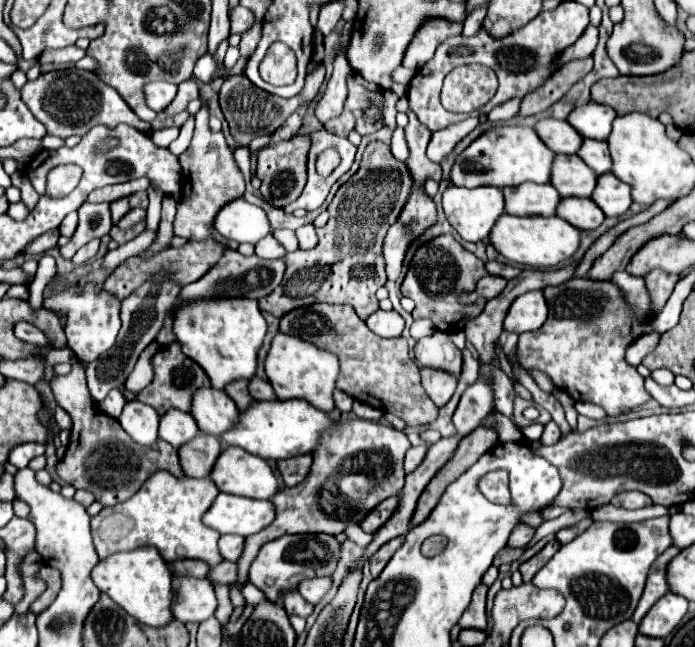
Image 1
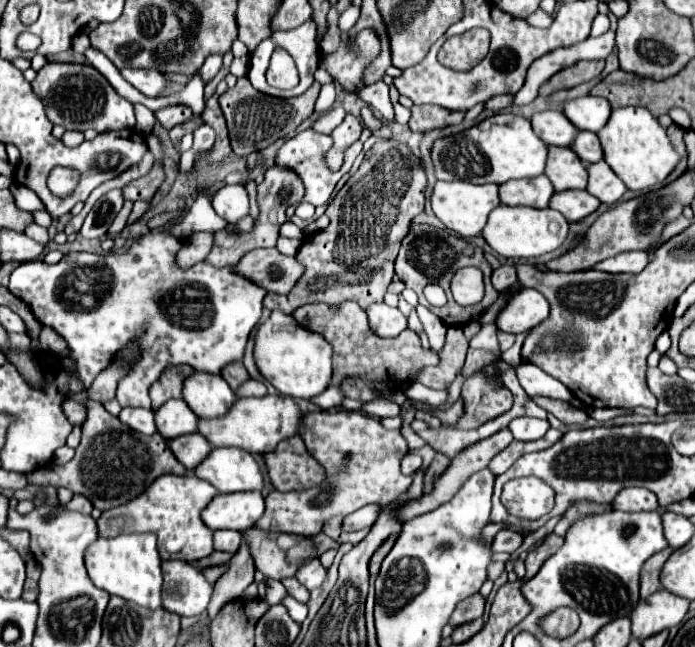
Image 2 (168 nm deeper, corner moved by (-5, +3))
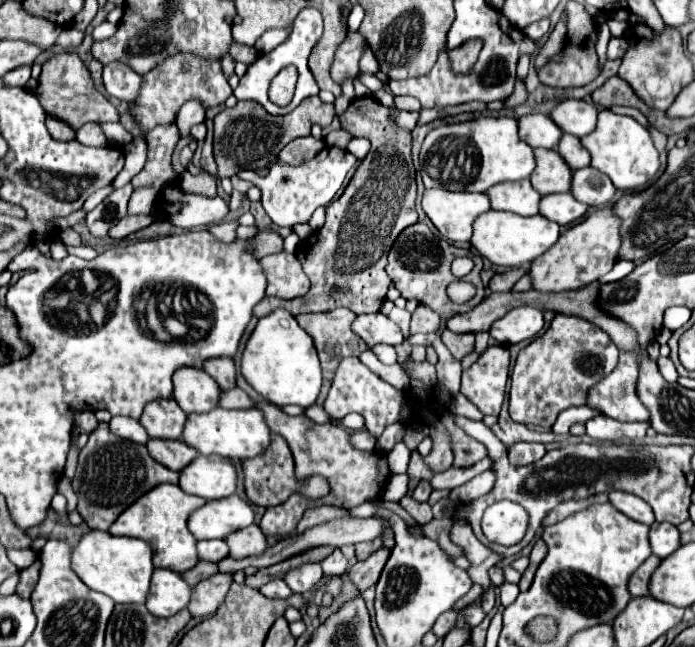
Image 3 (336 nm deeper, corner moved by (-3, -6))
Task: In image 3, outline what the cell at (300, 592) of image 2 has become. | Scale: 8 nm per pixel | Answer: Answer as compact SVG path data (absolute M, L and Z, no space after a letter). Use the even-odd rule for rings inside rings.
M271 580L269 584L265 584L261 588L261 592L267 596L267 598L289 598L293 592L291 588L285 584L285 580Z

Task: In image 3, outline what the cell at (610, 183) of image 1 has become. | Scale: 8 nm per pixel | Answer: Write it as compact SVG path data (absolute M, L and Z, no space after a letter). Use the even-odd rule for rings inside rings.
M581 168L573 172L571 194L587 206L605 206L617 198L617 188L597 168Z

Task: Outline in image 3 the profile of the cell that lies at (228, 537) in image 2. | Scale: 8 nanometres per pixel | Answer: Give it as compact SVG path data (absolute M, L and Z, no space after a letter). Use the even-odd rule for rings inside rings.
M203 540L197 544L197 550L205 562L219 562L229 556L229 546L223 540Z

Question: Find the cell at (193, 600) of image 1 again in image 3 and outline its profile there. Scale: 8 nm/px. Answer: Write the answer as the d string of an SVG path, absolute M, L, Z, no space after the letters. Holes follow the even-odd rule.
M155 570L151 578L151 592L147 596L147 608L159 616L169 618L185 610L191 602L193 586L189 586L179 572Z

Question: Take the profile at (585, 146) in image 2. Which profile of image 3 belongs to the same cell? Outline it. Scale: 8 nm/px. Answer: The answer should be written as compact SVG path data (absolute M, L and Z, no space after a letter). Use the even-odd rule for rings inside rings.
M565 134L561 138L557 152L563 156L563 160L569 164L571 170L579 170L579 168L585 168L591 164L591 154L585 150L581 140L571 134Z

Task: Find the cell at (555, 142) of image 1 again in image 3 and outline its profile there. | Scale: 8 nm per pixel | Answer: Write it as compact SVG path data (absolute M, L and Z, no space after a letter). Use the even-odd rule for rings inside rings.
M535 114L535 116L519 118L519 136L531 148L557 150L563 132L557 128L557 124L549 116Z

